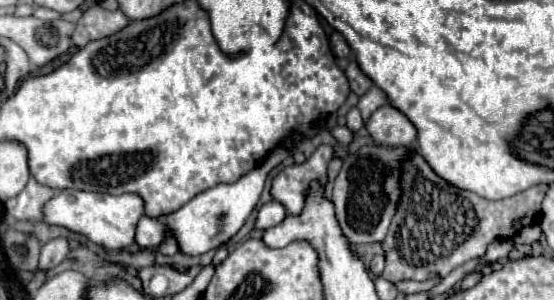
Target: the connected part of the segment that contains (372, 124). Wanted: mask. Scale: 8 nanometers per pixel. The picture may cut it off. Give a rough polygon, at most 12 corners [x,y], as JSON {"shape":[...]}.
{"shape":[[392,105],[374,111],[366,129],[378,145],[412,145],[418,131]]}

